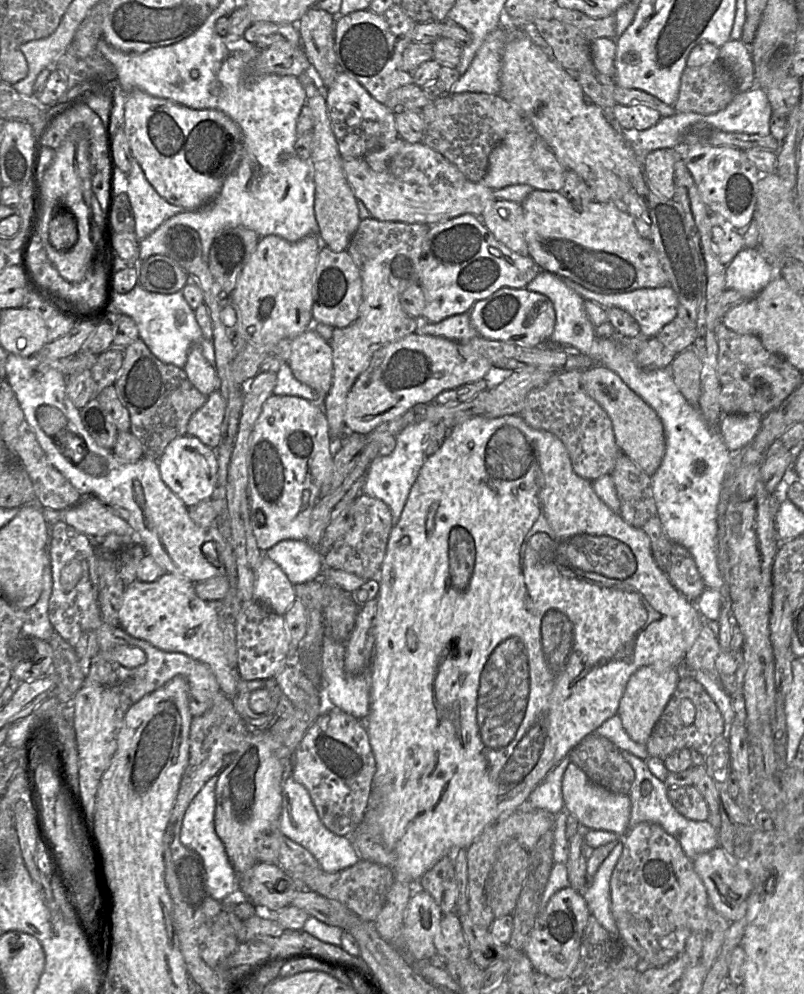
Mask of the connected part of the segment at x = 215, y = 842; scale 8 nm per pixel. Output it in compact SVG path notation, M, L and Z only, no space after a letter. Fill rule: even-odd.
M220 770L203 786L187 808L182 821L180 841L183 846L193 850L202 858L211 896L218 901L222 901L225 905L234 905L235 892L239 888L239 876L231 865L214 826L215 789L219 775Z

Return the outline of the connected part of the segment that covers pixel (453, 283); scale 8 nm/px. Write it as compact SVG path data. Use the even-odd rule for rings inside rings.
M463 214L430 226L422 243L419 283L426 306L421 320L441 322L466 313L473 305L503 287L525 288L541 271L528 255L521 255L500 243L482 220Z

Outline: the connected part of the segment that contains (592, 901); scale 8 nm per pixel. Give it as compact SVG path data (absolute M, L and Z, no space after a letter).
M619 841L583 891L590 915L613 937L620 936L611 913L610 878L622 852L623 843Z

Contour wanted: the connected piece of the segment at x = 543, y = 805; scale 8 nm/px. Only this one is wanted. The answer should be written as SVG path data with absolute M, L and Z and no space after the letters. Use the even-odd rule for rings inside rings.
M572 751L569 752L532 791L528 797L528 807L540 809L552 815L558 815L564 811L562 781L569 763L572 762L571 753Z

